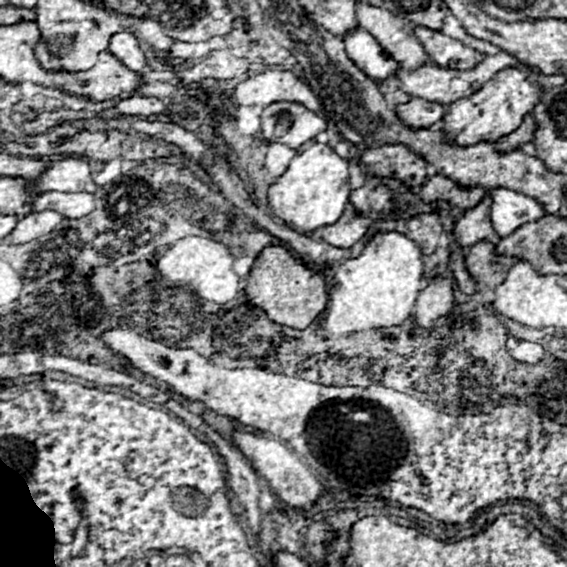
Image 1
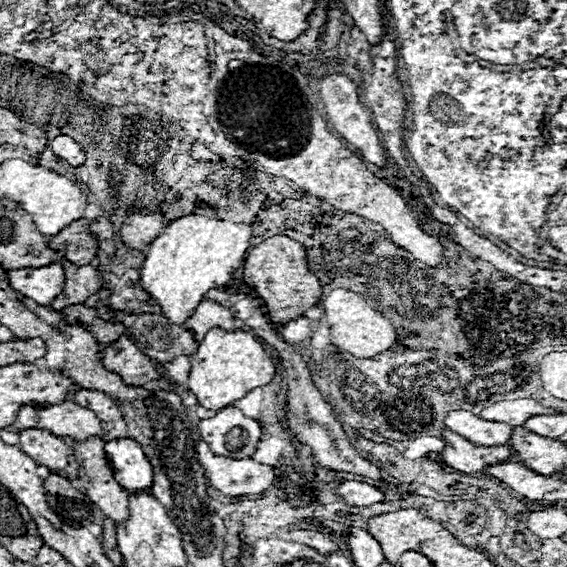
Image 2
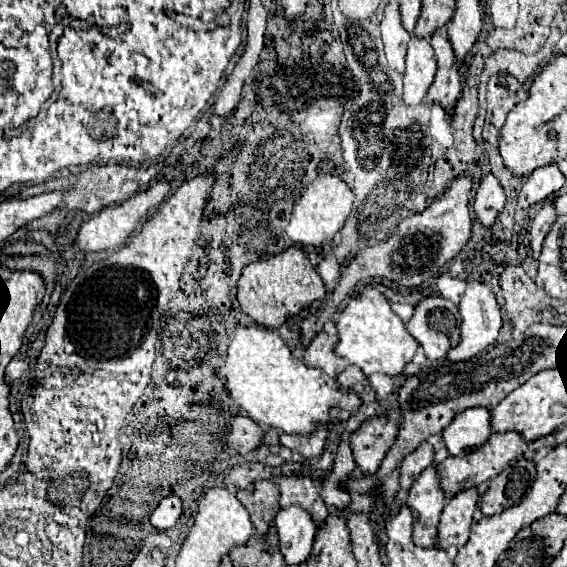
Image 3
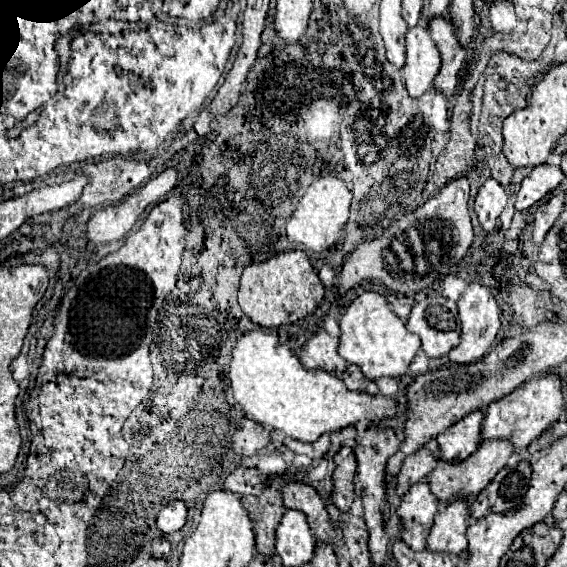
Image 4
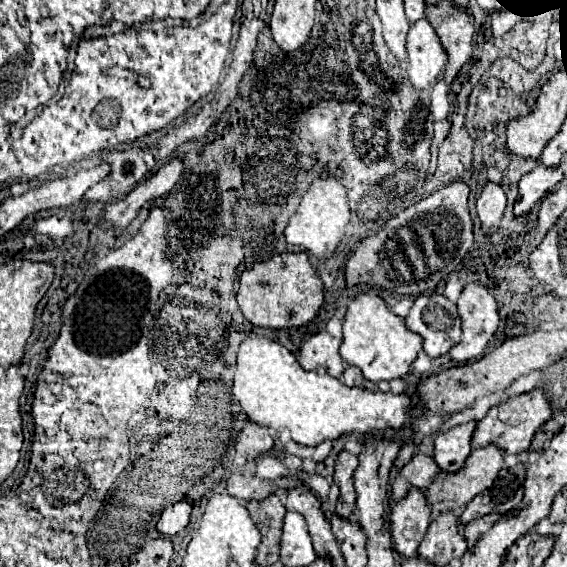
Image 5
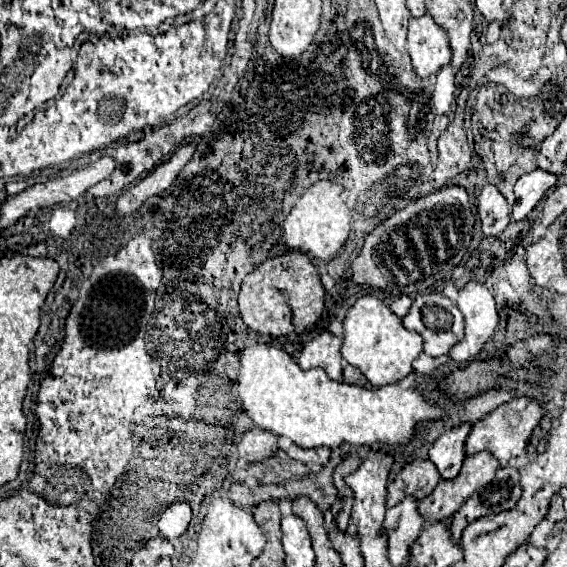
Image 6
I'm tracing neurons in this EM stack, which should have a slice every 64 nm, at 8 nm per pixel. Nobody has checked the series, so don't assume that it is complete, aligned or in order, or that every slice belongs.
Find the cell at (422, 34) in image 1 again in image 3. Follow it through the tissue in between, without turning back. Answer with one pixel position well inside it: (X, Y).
(455, 522)

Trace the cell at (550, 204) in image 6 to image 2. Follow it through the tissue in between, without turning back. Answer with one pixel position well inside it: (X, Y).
(317, 542)

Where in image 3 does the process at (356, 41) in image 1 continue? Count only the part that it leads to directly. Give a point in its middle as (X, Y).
(469, 431)

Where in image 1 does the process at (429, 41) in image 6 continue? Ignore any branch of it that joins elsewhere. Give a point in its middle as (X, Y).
(73, 205)

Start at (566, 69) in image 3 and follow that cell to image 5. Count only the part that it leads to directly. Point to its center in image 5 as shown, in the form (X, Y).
(527, 138)

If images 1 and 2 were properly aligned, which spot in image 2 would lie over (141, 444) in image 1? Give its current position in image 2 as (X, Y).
(467, 172)

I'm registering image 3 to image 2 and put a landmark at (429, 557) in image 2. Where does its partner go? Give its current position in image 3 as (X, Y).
(547, 121)

